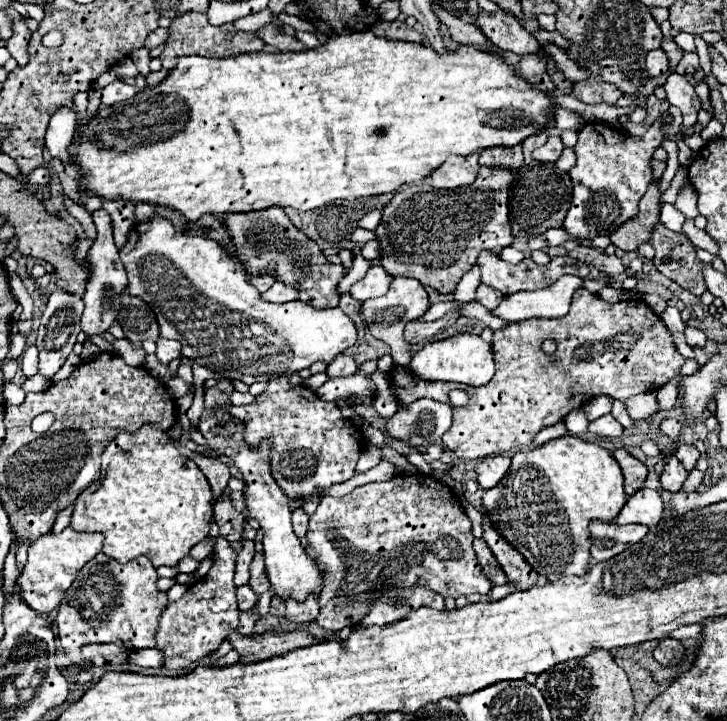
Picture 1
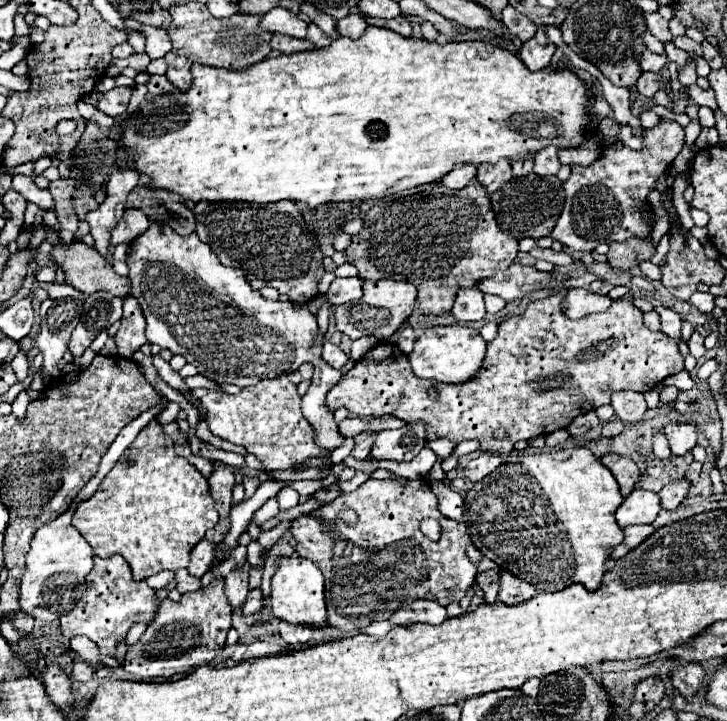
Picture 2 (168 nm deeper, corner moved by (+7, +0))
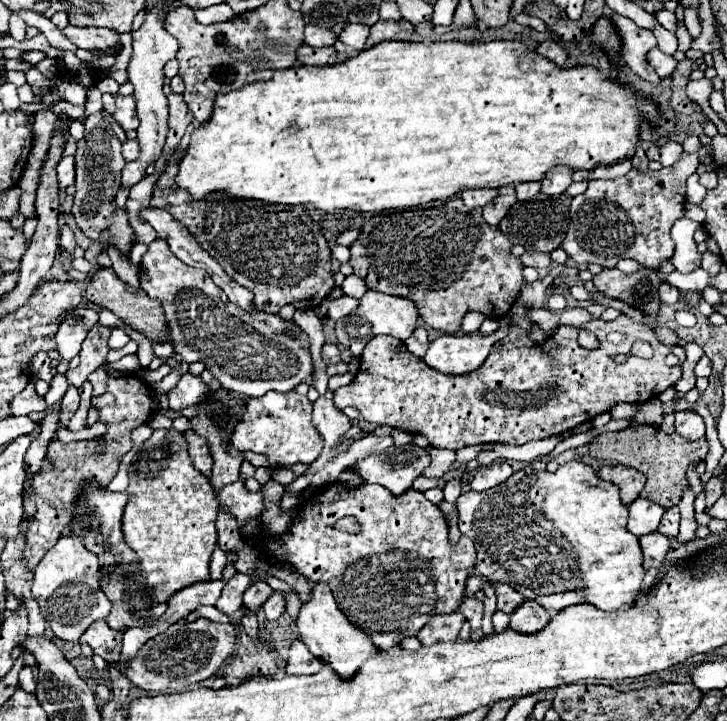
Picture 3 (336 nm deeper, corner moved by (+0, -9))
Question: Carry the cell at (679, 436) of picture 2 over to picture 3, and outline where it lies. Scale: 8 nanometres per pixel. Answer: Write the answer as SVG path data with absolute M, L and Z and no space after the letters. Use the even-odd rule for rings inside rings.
M692 411L676 413L676 433L686 441L698 441L704 437L704 419Z

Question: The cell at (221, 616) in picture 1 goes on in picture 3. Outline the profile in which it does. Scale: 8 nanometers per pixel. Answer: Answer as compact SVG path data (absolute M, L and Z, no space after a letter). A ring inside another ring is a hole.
M204 617L196 621L178 621L172 623L160 637L150 639L142 645L138 655L130 661L128 679L154 695L160 693L180 693L188 685L198 683L216 675L222 667L222 659L228 659L236 649L236 629L230 623L212 623Z

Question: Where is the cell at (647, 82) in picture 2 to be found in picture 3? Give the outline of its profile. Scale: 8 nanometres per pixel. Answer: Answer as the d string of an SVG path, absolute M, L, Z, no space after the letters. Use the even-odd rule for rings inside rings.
M610 15L610 19L616 19L616 25L620 27L620 35L624 35L624 61L628 67L634 67L634 73L644 73L644 79L658 85L658 75L654 75L652 67L646 63L646 53L656 45L656 37L652 31L640 29L634 25L628 17Z

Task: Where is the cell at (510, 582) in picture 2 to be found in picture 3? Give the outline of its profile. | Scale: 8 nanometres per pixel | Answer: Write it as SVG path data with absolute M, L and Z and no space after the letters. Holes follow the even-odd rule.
M526 599L510 615L510 627L514 631L520 631L520 633L540 631L540 627L544 627L544 623L548 623L548 617L550 617L550 611L544 611L542 605L538 605L536 601Z

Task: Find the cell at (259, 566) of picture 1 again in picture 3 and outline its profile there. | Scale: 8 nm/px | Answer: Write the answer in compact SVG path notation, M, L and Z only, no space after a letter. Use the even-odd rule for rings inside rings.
M258 581L258 583L252 583L246 593L244 593L244 607L252 609L252 611L258 611L264 603L264 599L268 599L272 595L272 589L264 583L264 581Z

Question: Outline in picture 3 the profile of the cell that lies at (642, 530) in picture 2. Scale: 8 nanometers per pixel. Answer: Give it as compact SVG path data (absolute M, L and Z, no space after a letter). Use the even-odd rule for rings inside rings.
M648 533L640 537L640 545L642 545L642 555L644 555L642 559L644 569L660 567L666 559L666 551L670 549L670 541L662 533Z

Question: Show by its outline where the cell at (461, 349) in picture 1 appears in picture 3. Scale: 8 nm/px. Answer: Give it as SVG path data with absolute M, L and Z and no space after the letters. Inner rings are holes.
M502 331L492 335L440 335L430 343L424 361L444 375L466 375L486 361L492 345L502 337Z

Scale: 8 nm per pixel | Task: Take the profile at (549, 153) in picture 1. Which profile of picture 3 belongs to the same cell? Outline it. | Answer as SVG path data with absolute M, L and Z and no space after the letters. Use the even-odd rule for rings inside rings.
M552 167L544 181L542 181L542 193L544 195L560 195L566 191L566 187L572 183L572 171L568 167Z

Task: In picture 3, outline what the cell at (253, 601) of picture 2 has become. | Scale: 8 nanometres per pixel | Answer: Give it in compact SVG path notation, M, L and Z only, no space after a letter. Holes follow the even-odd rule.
M272 593L266 599L266 603L262 605L262 611L266 615L266 621L276 621L282 615L282 611L284 611L284 599L282 599L282 595L280 593Z

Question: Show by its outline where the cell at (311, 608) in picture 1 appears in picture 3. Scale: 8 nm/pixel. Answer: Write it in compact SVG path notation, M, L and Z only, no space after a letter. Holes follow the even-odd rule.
M294 641L290 647L290 659L286 665L288 675L314 675L322 667L322 661L316 659L300 641Z

